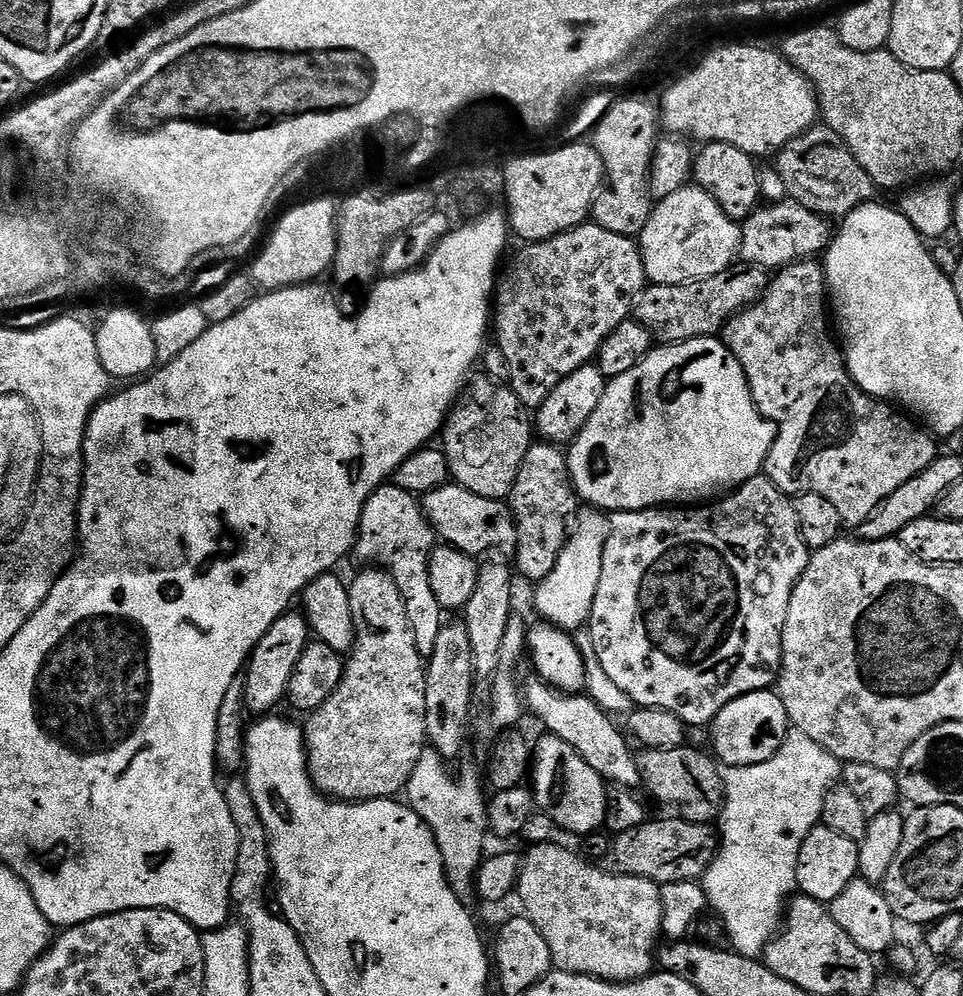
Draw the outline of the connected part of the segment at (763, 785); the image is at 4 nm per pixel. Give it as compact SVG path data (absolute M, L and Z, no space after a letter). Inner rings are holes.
M799 740L788 743L778 755L766 762L740 766L736 776L729 775L726 780L726 799L722 809L722 820L725 820L722 843L719 845L716 859L708 868L706 878L722 886L727 892L728 901L738 918L738 924L731 931L731 947L744 956L759 957L781 927L786 901L798 888L800 857L804 845L808 835L823 821L824 803L828 793L839 781L836 779L840 776L841 757L835 751L827 752L816 740Z

